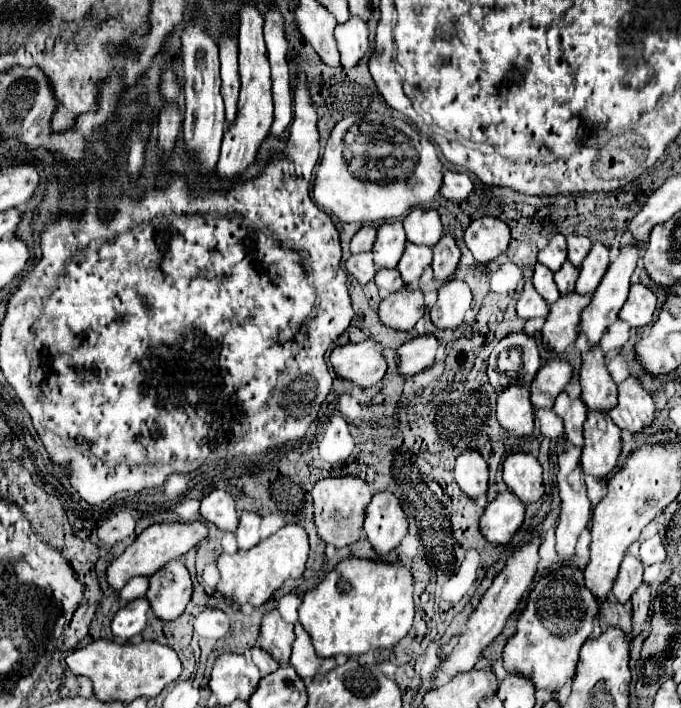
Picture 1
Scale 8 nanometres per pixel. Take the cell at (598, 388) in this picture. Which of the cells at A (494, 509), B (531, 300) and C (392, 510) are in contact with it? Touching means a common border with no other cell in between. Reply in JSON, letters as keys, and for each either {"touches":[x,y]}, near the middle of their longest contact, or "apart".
{"A":"apart","B":"apart","C":"apart"}

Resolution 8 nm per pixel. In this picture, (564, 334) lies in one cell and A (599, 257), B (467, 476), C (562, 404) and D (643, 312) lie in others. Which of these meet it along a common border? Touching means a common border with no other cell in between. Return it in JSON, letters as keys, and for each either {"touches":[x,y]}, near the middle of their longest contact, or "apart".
{"A":{"touches":[581,293]},"B":"apart","C":"apart","D":"apart"}

